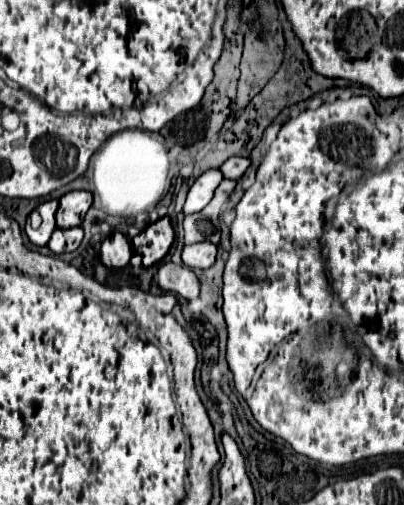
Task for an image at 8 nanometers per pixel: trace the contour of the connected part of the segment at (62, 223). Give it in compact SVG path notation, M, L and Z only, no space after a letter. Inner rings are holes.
M71 191L71 193L65 193L59 199L57 227L59 229L79 227L83 223L85 213L91 207L91 203L93 203L93 197L91 197L89 191Z

